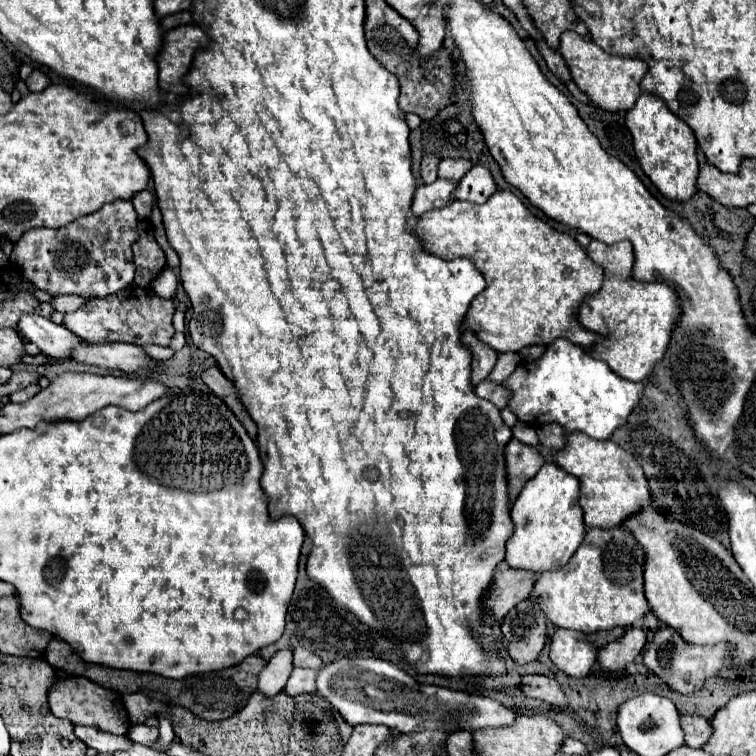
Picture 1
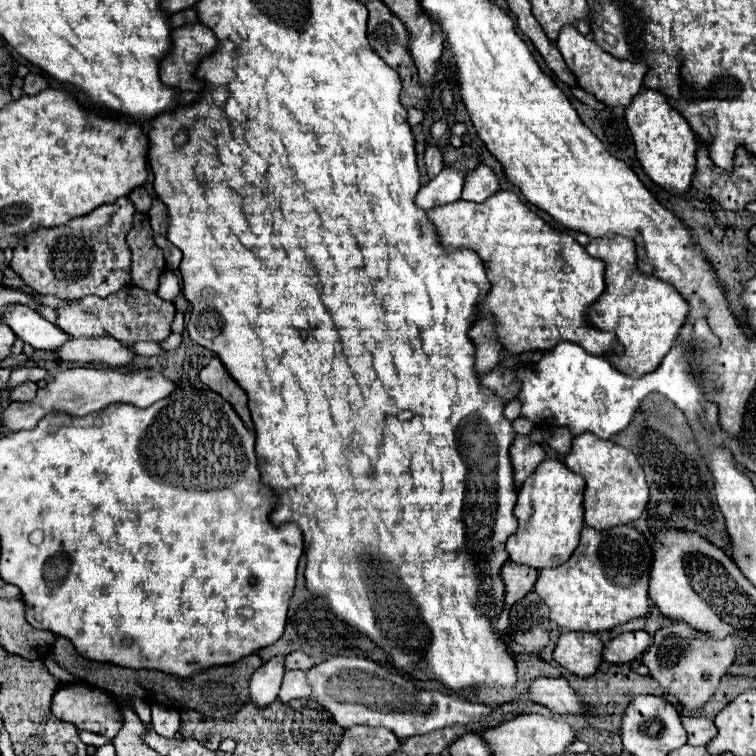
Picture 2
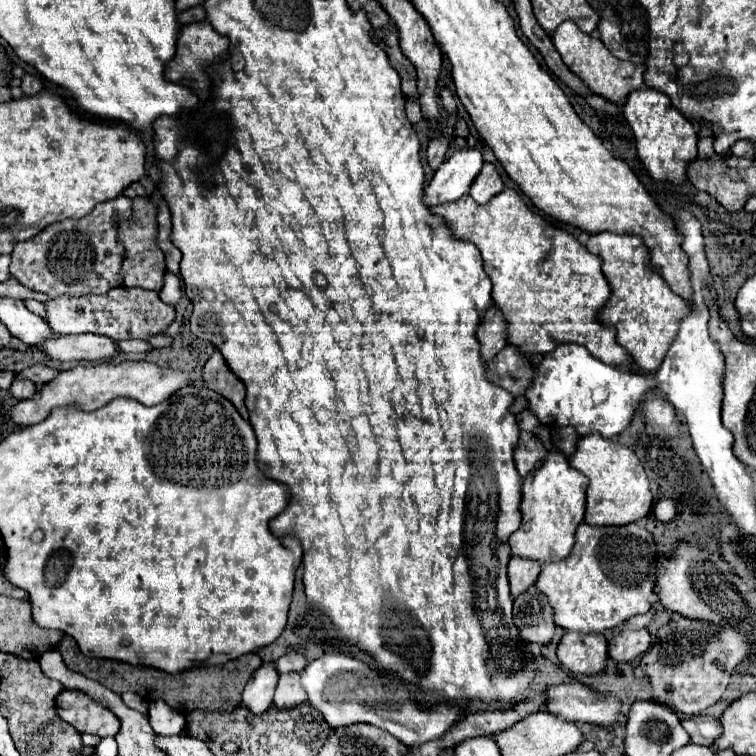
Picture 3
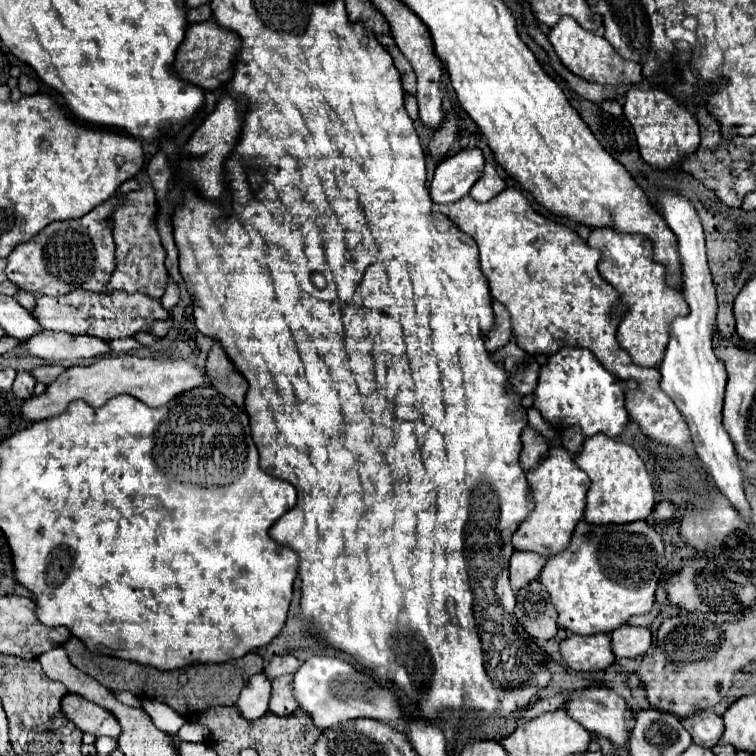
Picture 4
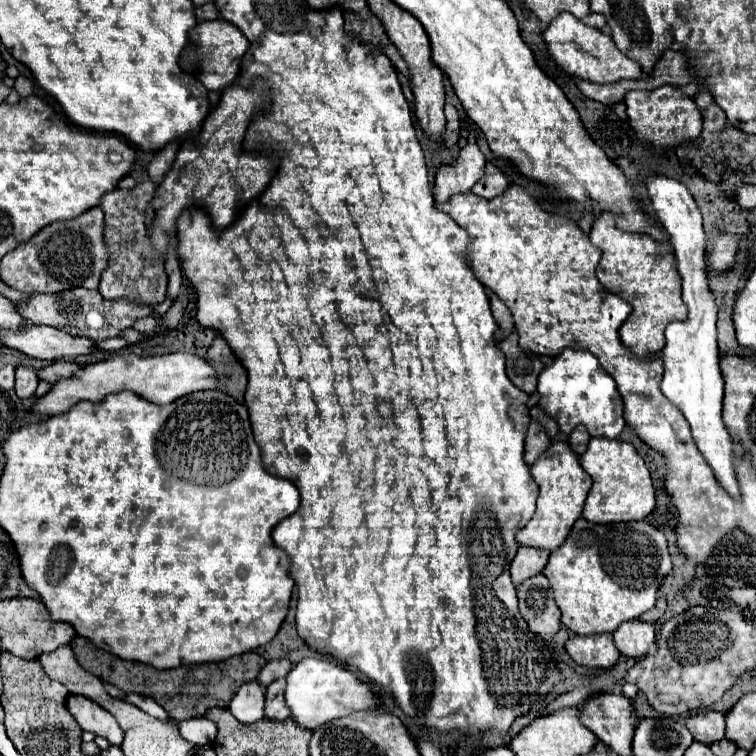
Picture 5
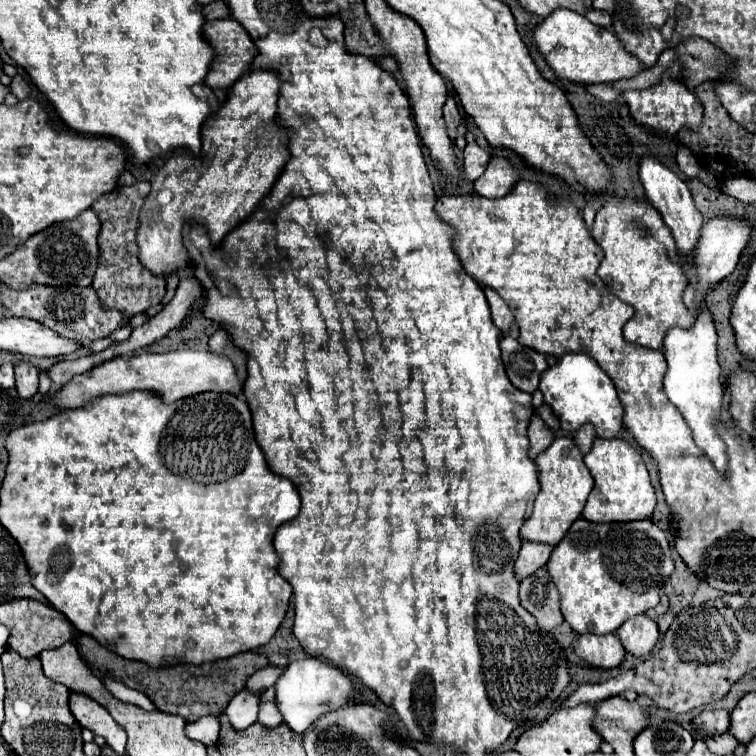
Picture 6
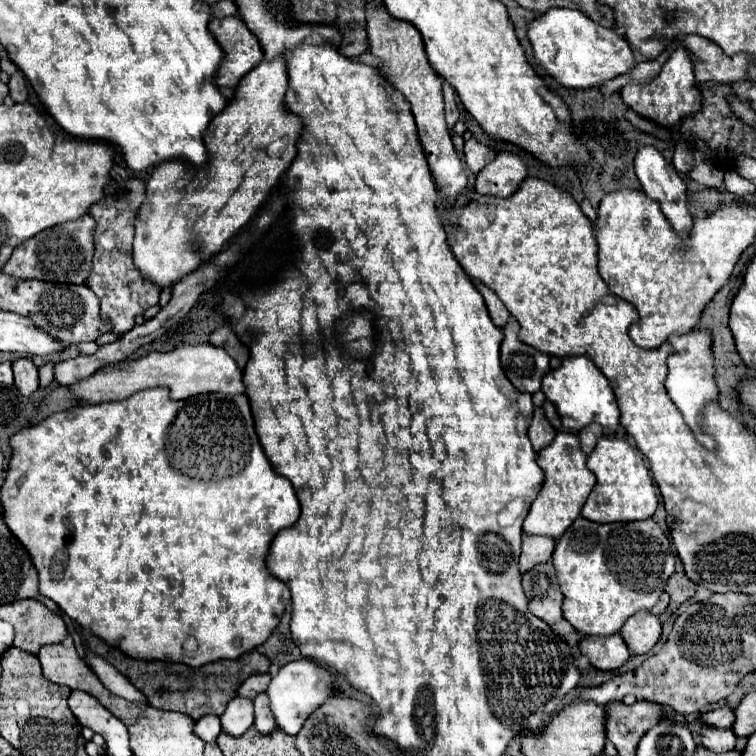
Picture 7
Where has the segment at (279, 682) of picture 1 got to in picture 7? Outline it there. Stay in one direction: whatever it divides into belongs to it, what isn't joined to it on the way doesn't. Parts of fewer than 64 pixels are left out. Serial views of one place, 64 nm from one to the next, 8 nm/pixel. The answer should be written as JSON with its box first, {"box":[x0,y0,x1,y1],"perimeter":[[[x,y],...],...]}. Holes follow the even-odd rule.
{"box":[220,698,254,736],"perimeter":[[[232,698],[226,706],[226,712],[220,716],[220,720],[222,720],[222,728],[230,736],[242,736],[252,726],[252,720],[254,720],[252,700]]]}

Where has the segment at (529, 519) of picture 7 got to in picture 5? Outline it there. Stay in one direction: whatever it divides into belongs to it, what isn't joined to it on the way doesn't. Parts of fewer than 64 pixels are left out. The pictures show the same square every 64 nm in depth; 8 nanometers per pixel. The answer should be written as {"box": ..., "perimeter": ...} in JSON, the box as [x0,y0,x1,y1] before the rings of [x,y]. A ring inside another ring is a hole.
{"box":[516,442,592,552],"perimeter":[[[568,442],[552,444],[546,450],[546,454],[542,454],[530,466],[530,474],[540,488],[538,508],[536,508],[532,520],[524,528],[518,530],[516,542],[520,546],[532,546],[532,548],[554,552],[556,548],[560,548],[560,544],[564,544],[574,522],[582,516],[584,500],[586,500],[586,494],[592,486],[592,478],[582,470],[578,456],[568,448]]]}

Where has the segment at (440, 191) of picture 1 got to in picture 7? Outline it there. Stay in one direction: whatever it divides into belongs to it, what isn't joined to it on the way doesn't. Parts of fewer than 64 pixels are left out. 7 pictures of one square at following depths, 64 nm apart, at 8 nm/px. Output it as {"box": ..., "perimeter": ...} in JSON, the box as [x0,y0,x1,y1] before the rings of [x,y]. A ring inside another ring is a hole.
{"box":[464,138,496,174],"perimeter":[[[476,138],[468,140],[466,146],[464,146],[464,156],[466,156],[466,164],[470,168],[470,172],[478,174],[488,162],[494,160],[496,152],[484,144],[480,144]]]}

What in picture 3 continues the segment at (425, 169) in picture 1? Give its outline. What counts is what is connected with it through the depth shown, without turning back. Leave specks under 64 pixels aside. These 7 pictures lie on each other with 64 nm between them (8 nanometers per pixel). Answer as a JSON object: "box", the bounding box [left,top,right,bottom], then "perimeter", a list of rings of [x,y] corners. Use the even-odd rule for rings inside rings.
{"box":[426,136,448,170],"perimeter":[[[440,136],[440,138],[436,138],[436,140],[430,140],[428,150],[426,150],[426,158],[428,158],[428,164],[430,164],[432,170],[436,170],[440,162],[444,162],[444,154],[446,154],[446,150],[448,150],[448,142],[446,142],[446,138]]]}

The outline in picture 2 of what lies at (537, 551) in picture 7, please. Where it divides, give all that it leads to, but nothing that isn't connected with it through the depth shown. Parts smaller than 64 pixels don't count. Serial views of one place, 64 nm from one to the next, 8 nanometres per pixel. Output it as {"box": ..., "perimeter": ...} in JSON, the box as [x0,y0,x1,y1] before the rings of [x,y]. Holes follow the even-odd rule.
{"box":[500,562,538,608],"perimeter":[[[506,562],[504,568],[500,570],[500,576],[506,586],[504,604],[510,608],[514,602],[524,598],[528,594],[528,590],[534,588],[536,578],[538,578],[538,570],[534,570],[530,566],[518,566],[514,562]]]}

